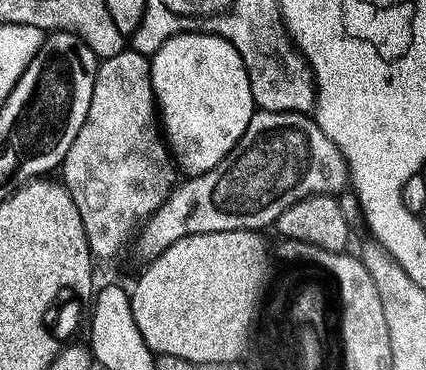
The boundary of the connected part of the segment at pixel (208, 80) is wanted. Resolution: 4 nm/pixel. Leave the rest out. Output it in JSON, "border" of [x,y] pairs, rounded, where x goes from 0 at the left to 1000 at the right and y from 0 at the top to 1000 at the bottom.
{"border":[[[415,89],[357,146],[352,192],[383,359],[413,449],[441,481],[481,470],[540,414],[599,303],[587,216],[561,143],[500,89]]]}

